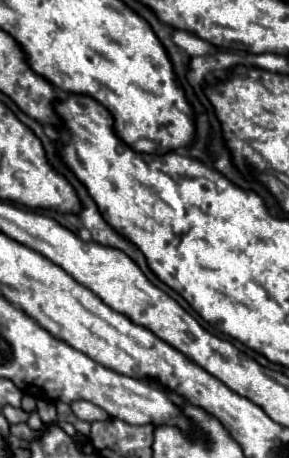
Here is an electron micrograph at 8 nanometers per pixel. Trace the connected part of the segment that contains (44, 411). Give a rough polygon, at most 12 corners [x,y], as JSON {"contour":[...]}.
{"contour":[[38,400],[38,414],[44,422],[56,420],[52,402]]}

